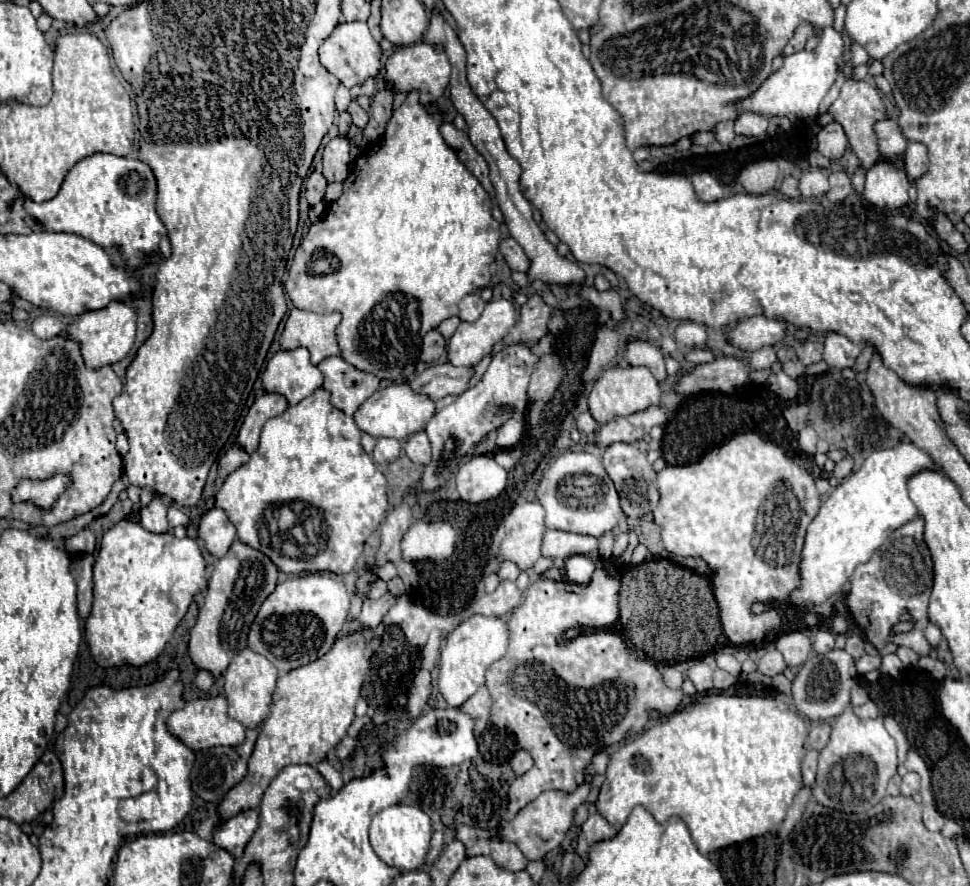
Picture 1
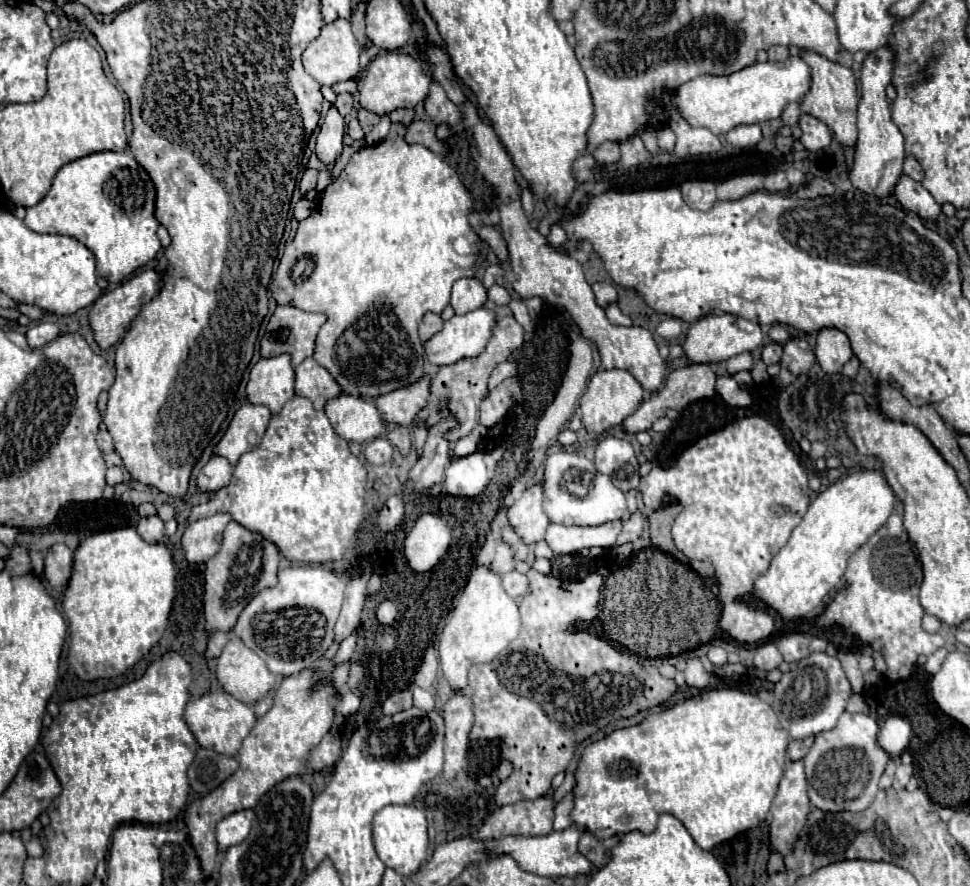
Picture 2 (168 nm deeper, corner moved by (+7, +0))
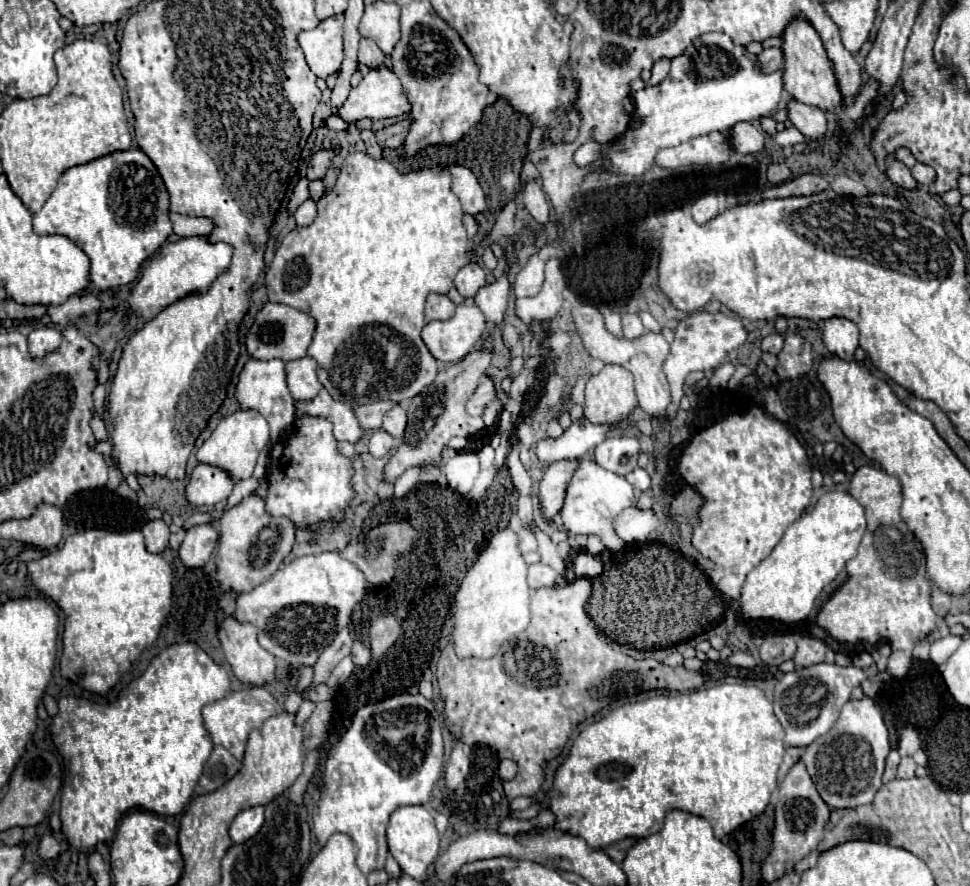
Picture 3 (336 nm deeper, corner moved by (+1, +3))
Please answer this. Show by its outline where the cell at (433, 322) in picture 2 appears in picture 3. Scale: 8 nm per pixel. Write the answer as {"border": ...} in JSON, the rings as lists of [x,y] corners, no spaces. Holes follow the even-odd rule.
{"border":[[[430,294],[426,298],[426,320],[448,320],[452,318],[456,304],[444,294]]]}

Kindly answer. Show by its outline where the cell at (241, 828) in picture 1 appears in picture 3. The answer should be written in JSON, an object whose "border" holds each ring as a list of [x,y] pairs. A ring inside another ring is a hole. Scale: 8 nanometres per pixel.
{"border":[[[254,806],[244,812],[240,812],[232,826],[230,826],[230,838],[234,844],[242,844],[258,834],[258,830],[264,824],[264,806]]]}

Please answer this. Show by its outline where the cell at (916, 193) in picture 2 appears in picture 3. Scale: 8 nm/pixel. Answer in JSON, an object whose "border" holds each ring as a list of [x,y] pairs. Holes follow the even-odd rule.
{"border":[[[894,154],[886,156],[886,176],[902,188],[916,188],[918,186],[916,180],[912,178],[912,172],[900,160],[896,160]]]}

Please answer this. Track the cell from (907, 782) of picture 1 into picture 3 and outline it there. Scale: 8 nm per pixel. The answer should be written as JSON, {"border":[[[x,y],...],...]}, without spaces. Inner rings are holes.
{"border":[[[904,756],[898,764],[898,778],[912,778],[916,770],[916,762],[910,756]]]}

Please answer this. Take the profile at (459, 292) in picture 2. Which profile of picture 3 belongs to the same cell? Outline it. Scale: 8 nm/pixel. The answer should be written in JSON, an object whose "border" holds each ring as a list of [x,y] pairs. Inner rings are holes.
{"border":[[[470,262],[456,274],[454,286],[462,298],[472,298],[482,286],[486,286],[486,272],[480,268],[480,264]]]}

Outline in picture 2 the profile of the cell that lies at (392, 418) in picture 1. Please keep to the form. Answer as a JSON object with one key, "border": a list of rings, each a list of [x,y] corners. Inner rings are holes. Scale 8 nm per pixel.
{"border":[[[340,395],[334,401],[328,401],[324,411],[336,433],[342,435],[346,441],[372,441],[384,429],[392,427],[392,423],[388,423],[376,409],[374,399]]]}

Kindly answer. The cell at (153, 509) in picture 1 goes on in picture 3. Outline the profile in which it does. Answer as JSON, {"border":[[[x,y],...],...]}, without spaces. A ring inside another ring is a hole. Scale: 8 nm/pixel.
{"border":[[[150,520],[142,526],[142,534],[146,540],[146,550],[152,554],[162,554],[164,548],[168,546],[170,530],[164,524],[164,520]]]}

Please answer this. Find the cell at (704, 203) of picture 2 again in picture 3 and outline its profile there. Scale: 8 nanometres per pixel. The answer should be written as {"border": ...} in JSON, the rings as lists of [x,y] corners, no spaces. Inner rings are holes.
{"border":[[[704,194],[690,206],[690,214],[696,224],[706,224],[718,214],[718,198],[716,194]]]}

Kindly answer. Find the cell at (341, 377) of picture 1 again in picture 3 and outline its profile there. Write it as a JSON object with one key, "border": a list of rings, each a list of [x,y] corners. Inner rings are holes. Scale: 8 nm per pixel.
{"border":[[[304,356],[286,362],[286,384],[296,400],[314,398],[322,390],[316,378],[316,360]]]}

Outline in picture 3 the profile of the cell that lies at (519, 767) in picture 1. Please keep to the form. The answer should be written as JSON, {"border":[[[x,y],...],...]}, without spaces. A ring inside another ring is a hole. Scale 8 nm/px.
{"border":[[[502,760],[498,766],[498,774],[502,780],[512,780],[516,776],[516,770],[518,770],[518,766],[514,760]]]}

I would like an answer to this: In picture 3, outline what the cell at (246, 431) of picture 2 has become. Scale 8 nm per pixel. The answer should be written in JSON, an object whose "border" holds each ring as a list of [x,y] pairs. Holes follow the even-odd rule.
{"border":[[[238,410],[232,416],[220,420],[212,436],[198,448],[196,458],[202,464],[210,464],[216,468],[222,468],[230,474],[232,480],[246,480],[252,476],[256,458],[260,450],[266,446],[270,434],[268,434],[268,422],[266,418],[256,410]]]}

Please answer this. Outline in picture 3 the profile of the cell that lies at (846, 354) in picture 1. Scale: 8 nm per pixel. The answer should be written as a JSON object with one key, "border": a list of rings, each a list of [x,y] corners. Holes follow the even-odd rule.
{"border":[[[828,318],[822,324],[822,340],[830,354],[852,360],[858,348],[858,326],[848,318]]]}

